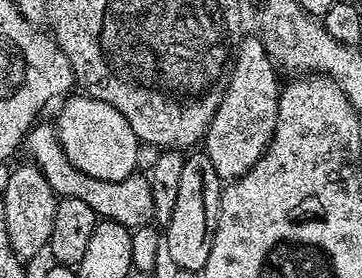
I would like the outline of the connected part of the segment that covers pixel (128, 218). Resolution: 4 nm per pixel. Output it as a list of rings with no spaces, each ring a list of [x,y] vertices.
[[[52,123],[34,124],[25,137],[23,148],[24,151],[29,151],[28,159],[36,164],[43,178],[51,182],[51,190],[58,198],[79,198],[79,202],[87,202],[87,206],[95,210],[98,218],[119,222],[130,230],[148,225],[153,220],[151,186],[144,175],[134,174],[119,182],[103,182],[103,178],[91,178],[91,174],[83,174],[83,170],[77,170],[71,164],[71,158],[67,158],[57,136],[57,129]]]

